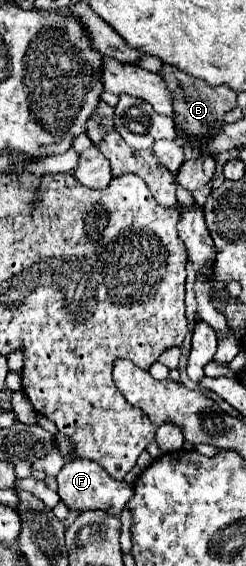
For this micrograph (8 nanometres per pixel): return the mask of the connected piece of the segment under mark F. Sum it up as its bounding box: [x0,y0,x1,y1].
[56,459,134,515]

